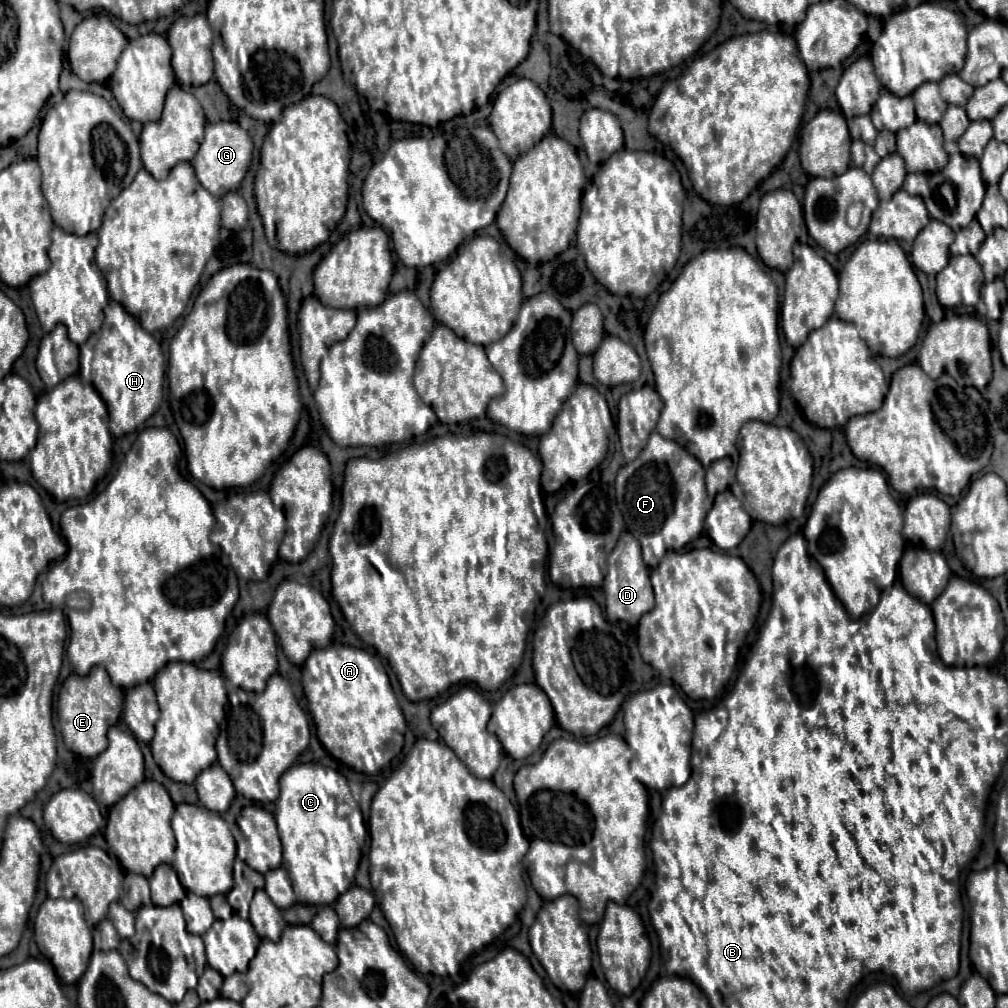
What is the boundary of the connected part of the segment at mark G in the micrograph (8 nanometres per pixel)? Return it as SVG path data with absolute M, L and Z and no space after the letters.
M218 121L218 123L206 123L206 137L190 163L202 187L208 189L214 197L222 197L224 193L236 191L240 187L250 167L250 159L252 159L250 135L236 121Z

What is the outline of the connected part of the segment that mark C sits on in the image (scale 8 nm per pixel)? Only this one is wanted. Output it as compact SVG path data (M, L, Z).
M320 763L295 764L280 777L280 793L274 817L284 847L282 867L292 879L293 890L300 903L332 905L353 884L361 859L361 850L368 837L368 829L358 803L354 801L348 781L336 769Z

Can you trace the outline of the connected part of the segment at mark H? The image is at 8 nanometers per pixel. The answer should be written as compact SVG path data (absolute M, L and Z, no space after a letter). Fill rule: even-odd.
M110 301L104 309L104 323L98 333L92 333L80 346L80 379L84 383L94 383L96 391L106 403L110 413L110 433L114 437L122 437L138 429L160 405L162 385L164 385L165 359L158 341L140 327L140 323L116 301Z

